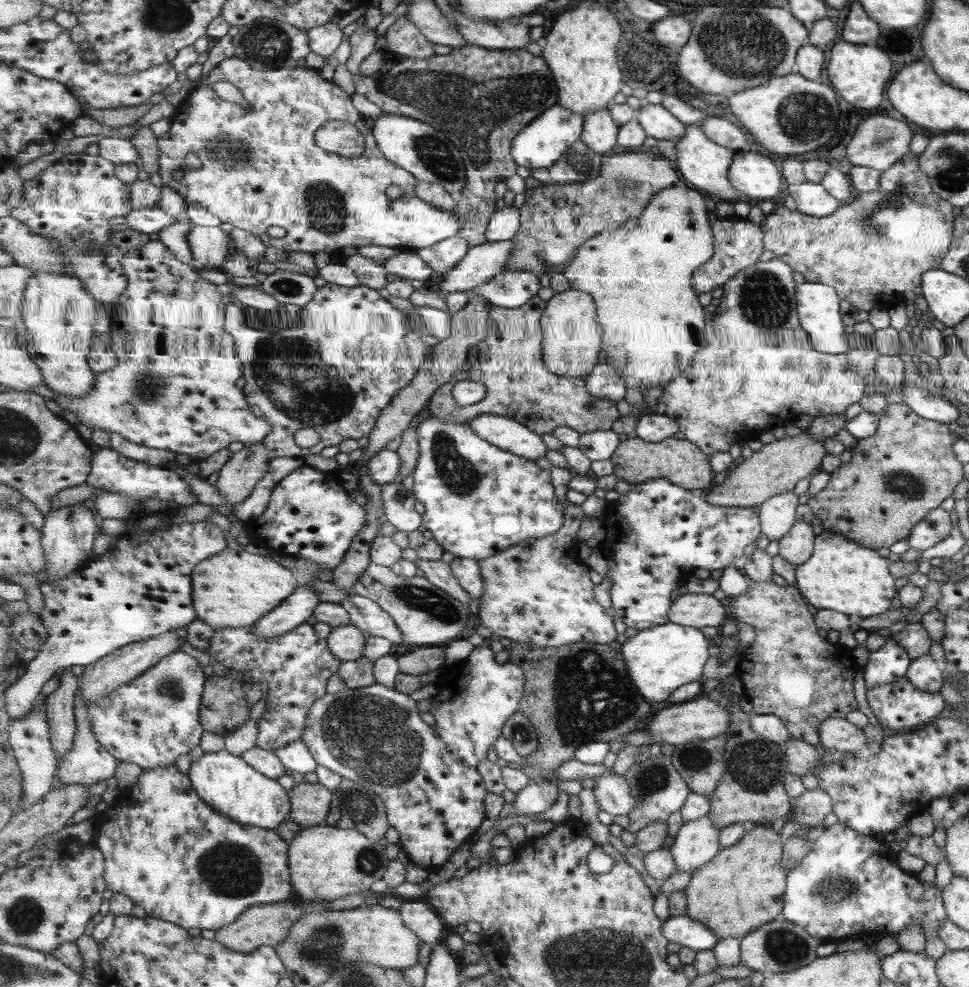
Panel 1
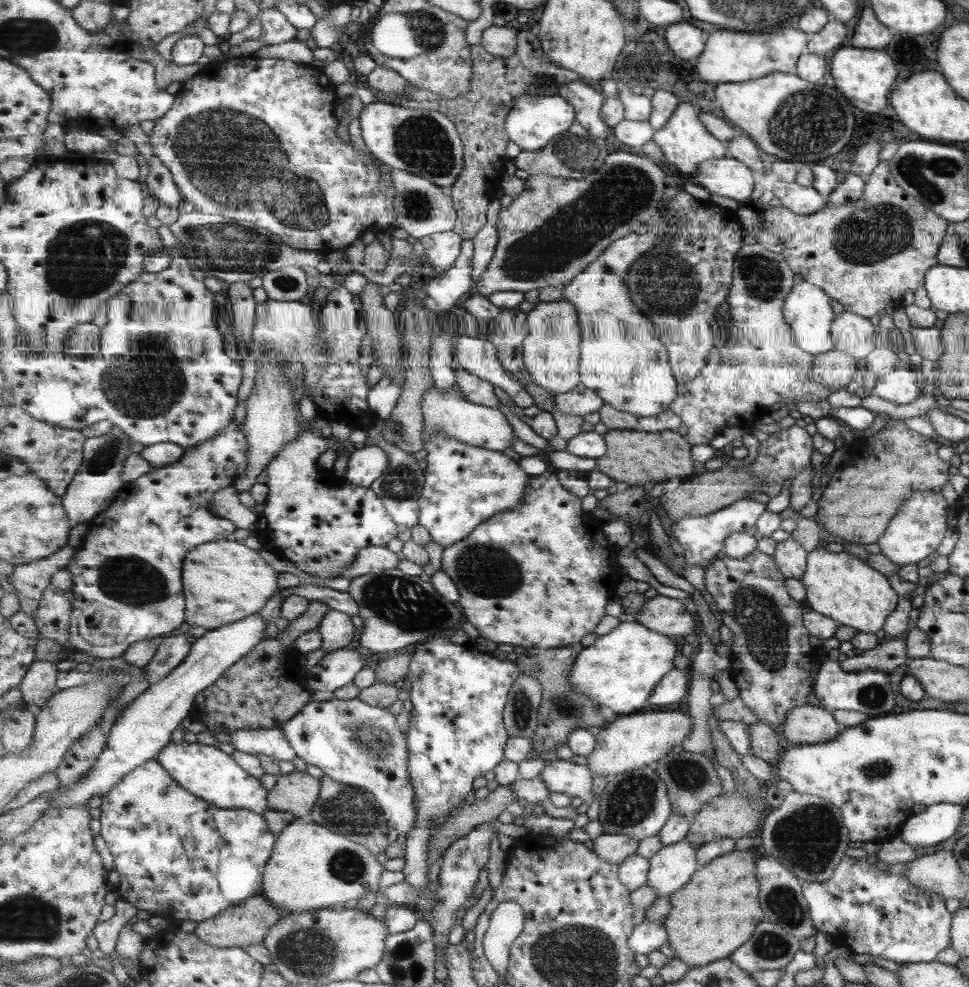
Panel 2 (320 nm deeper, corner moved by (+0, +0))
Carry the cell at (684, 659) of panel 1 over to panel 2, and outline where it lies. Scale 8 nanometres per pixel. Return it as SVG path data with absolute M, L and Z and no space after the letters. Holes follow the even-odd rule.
M628 619L607 634L599 636L592 645L585 647L579 653L570 672L570 684L574 690L589 696L607 712L615 710L619 714L633 714L633 712L641 710L643 704L649 702L650 696L662 682L663 676L673 669L673 660L675 660L677 652L680 650L671 638L661 632L653 632L635 620Z

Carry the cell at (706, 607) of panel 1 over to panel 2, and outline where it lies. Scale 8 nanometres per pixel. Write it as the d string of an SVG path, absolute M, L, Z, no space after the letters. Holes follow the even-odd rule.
M659 594L647 599L638 615L631 619L665 636L684 637L697 630L699 626L697 614L691 615L685 609L683 600Z

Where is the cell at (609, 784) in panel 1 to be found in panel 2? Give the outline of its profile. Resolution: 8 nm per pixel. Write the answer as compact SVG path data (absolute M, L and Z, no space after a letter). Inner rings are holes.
M555 760L547 763L540 776L551 793L564 793L579 797L585 804L593 802L593 771L589 766L579 766L569 760Z

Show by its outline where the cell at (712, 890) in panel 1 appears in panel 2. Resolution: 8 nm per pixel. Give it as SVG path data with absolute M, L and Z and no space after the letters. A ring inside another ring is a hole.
M753 849L729 852L715 858L709 864L699 868L691 882L670 897L673 908L664 927L669 932L669 946L677 959L686 962L691 969L707 966L721 959L729 959L739 947L742 947L754 934L755 929L764 920L763 909L759 902L761 885L756 875L756 862Z

